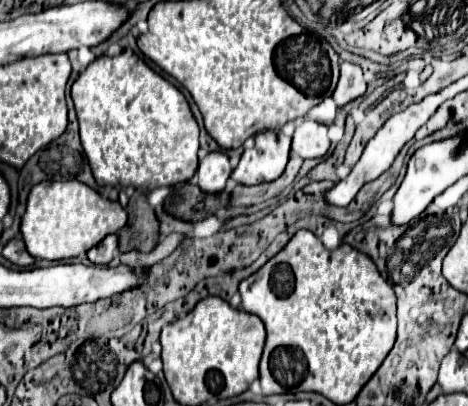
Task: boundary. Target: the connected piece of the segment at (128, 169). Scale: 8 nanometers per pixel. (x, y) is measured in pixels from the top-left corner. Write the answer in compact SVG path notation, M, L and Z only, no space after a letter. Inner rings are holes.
M130 48L124 50L122 54L108 58L108 56L100 56L96 58L72 84L72 100L74 100L74 108L76 108L76 116L78 116L78 124L80 124L80 142L82 148L86 152L88 164L92 168L92 174L98 182L98 186L134 186L134 188L144 188L144 190L154 190L154 188L162 188L162 186L178 186L178 184L186 184L198 166L198 124L190 112L190 106L184 98L184 94L172 86L168 80L164 80L160 74L156 74L142 58L138 58Z

